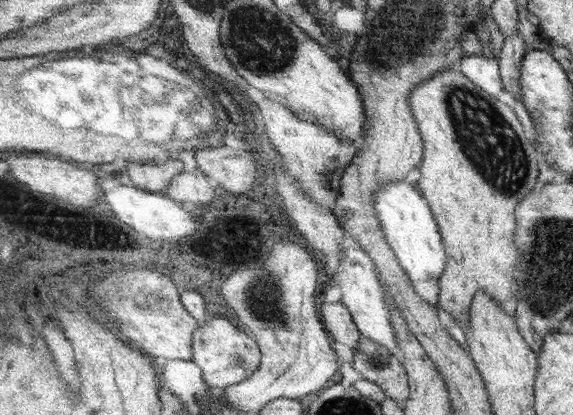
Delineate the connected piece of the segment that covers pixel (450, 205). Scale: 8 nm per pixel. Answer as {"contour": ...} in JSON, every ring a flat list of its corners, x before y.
{"contour":[[459,67,444,70,420,82,412,90,410,105,425,139,424,161,419,167,420,177,416,185,428,198,448,250,448,270,441,277,438,308,443,308,467,326,477,293,483,291,500,304,515,298,513,280,519,256,519,250,513,244,517,228,515,206,535,188,541,154,513,108,471,82]]}

